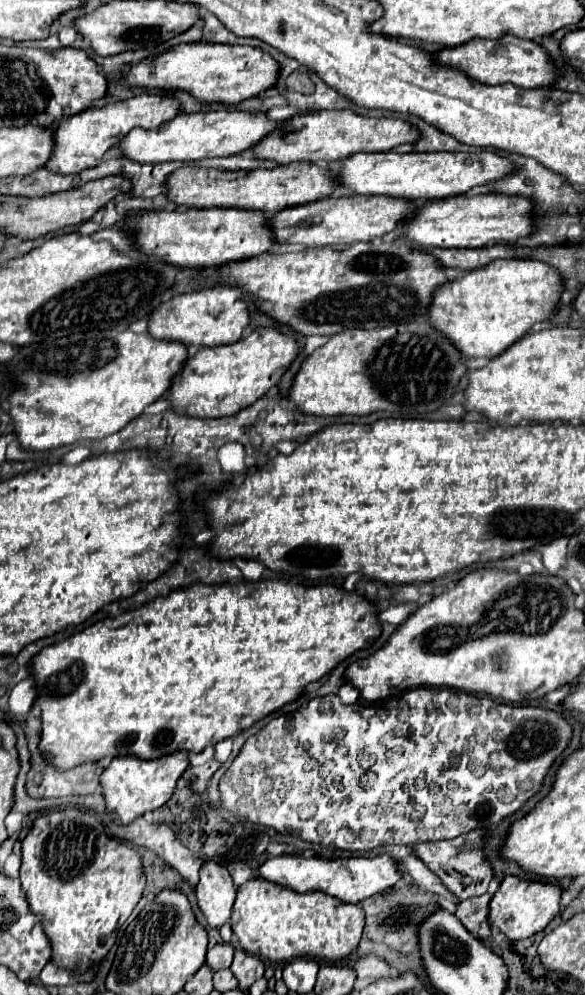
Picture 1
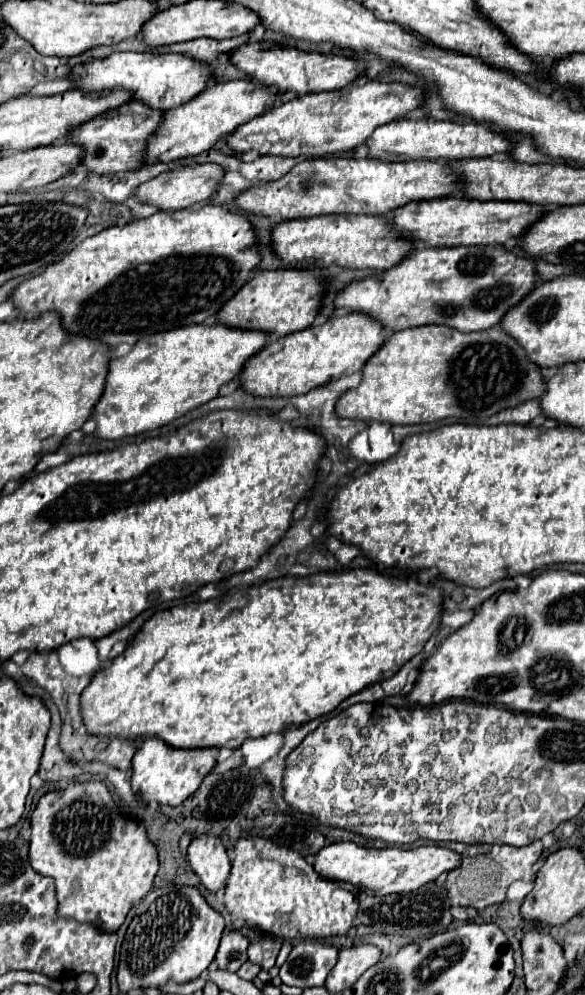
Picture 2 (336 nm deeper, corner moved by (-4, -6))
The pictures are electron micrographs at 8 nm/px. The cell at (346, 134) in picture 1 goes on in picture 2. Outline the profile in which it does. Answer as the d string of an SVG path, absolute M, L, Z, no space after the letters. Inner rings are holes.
M394 120L374 130L366 140L368 158L384 162L406 162L406 160L462 160L462 158L484 158L492 154L504 154L510 150L510 142L502 132L482 124L454 124L438 120Z

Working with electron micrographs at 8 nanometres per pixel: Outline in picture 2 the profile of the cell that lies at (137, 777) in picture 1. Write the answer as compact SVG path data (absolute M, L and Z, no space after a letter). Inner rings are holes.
M144 738L144 744L136 750L132 760L132 776L130 784L136 796L142 798L144 804L156 802L166 806L180 806L192 792L198 790L204 776L214 768L218 750L202 748L202 750L180 750L168 746L160 738Z

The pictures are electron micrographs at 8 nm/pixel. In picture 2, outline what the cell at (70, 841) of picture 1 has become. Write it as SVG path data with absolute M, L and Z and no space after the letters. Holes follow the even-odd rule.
M72 782L62 792L48 792L38 800L32 812L32 840L30 840L30 866L56 880L58 916L88 922L104 932L116 932L132 902L142 900L150 890L158 872L158 852L148 840L144 826L126 820L118 814L110 790L102 782Z

